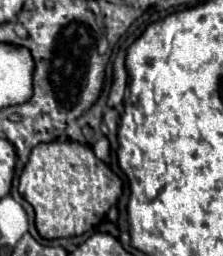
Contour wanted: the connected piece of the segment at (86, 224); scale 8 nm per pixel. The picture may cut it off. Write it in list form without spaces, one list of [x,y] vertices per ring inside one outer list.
[[[55,140],[31,150],[29,162],[19,178],[19,192],[35,210],[37,232],[47,240],[53,240],[91,232],[117,202],[121,180],[93,154],[91,146]]]

